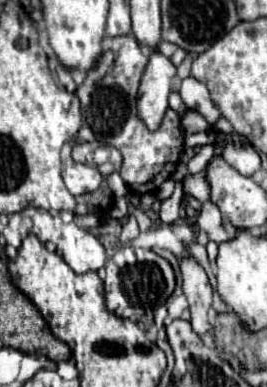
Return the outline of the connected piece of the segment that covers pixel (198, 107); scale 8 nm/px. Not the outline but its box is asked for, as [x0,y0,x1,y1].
[179,77,221,127]

